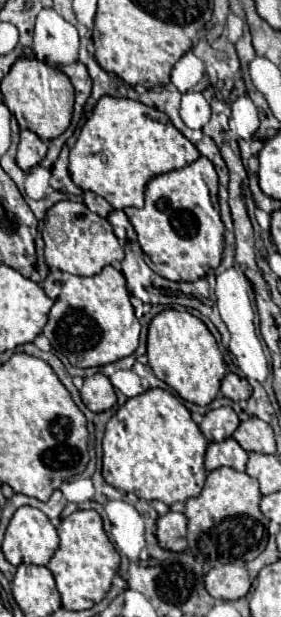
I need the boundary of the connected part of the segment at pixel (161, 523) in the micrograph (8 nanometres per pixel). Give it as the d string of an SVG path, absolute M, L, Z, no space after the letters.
M169 511L167 515L159 517L157 521L157 541L159 547L167 551L185 551L187 541L187 519L183 513Z

